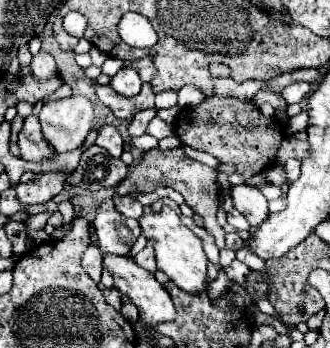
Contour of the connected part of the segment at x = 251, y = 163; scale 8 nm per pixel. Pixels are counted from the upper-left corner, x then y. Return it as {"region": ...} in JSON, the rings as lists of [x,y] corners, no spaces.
{"region":[[[222,95],[206,97],[200,105],[182,109],[178,113],[174,133],[182,143],[190,145],[192,149],[210,153],[212,147],[212,153],[220,163],[232,163],[236,171],[246,179],[270,167],[274,160],[276,164],[276,151],[284,139],[284,133],[282,129],[278,129],[274,117],[262,115],[250,101],[230,101],[230,97]]]}

